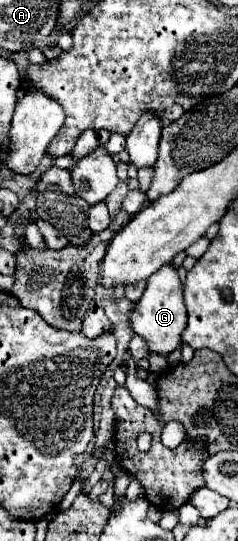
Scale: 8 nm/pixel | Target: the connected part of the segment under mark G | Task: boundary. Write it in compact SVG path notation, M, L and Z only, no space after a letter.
M172 263L164 265L162 271L158 271L156 275L152 275L148 279L144 295L136 303L136 307L130 315L130 321L132 321L134 333L138 333L146 339L150 351L168 355L178 347L180 335L186 329L186 303L184 303L184 285L178 277L178 269Z

